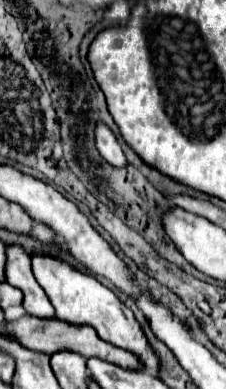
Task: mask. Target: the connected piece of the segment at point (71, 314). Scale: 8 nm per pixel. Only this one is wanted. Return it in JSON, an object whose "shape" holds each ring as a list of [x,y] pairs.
{"shape":[[[32,255],[32,271],[38,281],[38,285],[44,289],[48,295],[50,303],[56,309],[56,317],[60,321],[72,323],[72,325],[90,325],[96,329],[98,337],[114,347],[126,349],[138,357],[138,361],[144,365],[144,369],[160,371],[160,359],[152,345],[148,343],[146,335],[142,333],[140,323],[136,321],[134,313],[118,299],[114,291],[104,287],[100,281],[96,281],[92,275],[76,271],[72,265],[66,261],[54,259],[54,257],[44,257],[44,255]]]}

